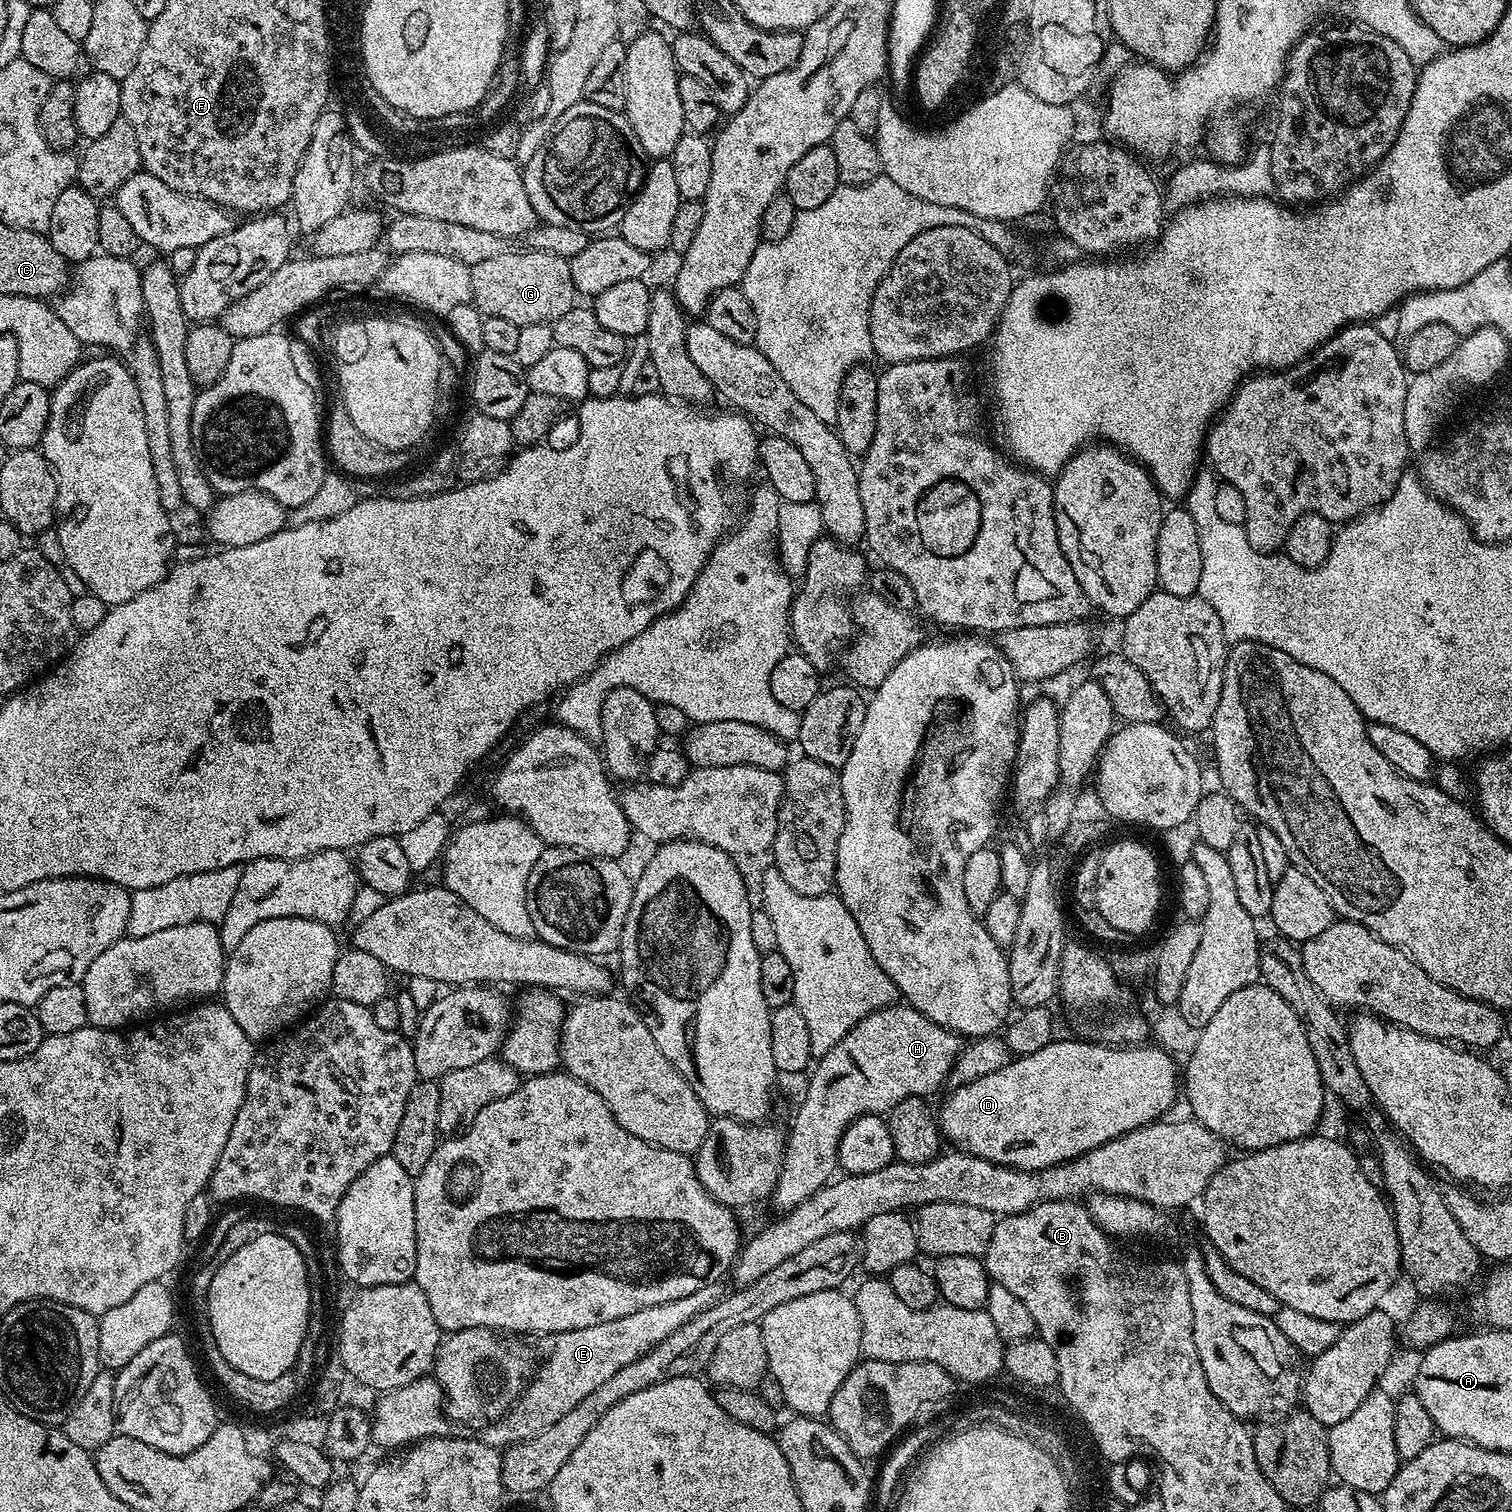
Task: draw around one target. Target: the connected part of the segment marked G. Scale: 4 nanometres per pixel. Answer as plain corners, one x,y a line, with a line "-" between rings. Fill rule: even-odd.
502,250
486,262
471,265
472,269
472,303
481,314
494,318
506,318
515,324
553,324
566,310
570,310
578,300
574,278
570,276
570,266
565,257
549,252
508,252

